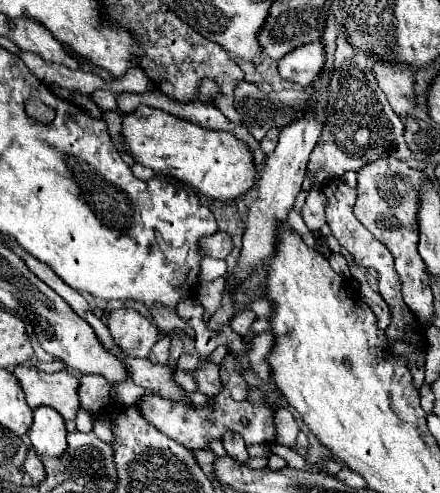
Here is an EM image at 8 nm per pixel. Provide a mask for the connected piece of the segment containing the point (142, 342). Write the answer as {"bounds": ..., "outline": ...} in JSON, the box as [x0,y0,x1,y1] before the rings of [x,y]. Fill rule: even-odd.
{"bounds":[107,309,159,359],"outline":[[[133,309],[111,311],[107,327],[109,327],[115,343],[129,357],[145,359],[159,337],[157,327],[145,315],[133,311]]]}

